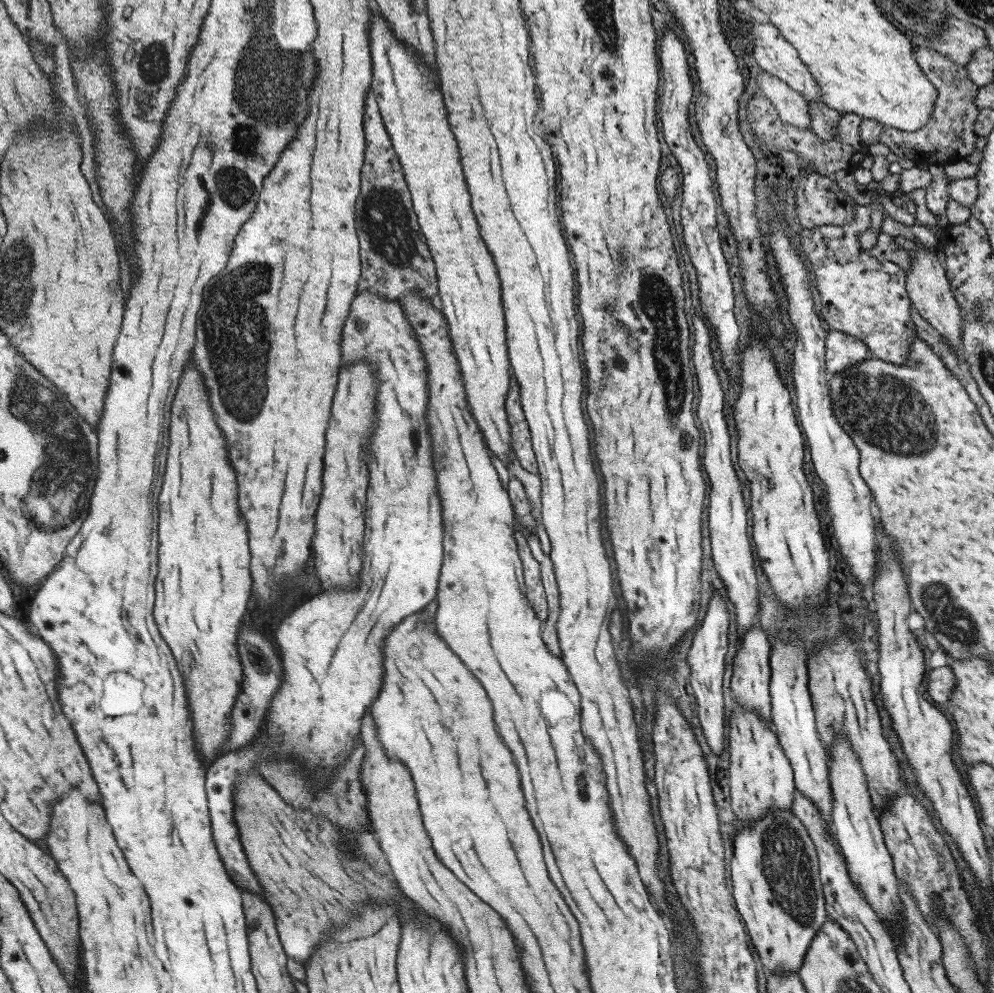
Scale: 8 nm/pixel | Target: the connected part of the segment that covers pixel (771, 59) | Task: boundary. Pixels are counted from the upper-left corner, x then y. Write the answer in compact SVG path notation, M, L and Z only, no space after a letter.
M756 19L751 23L751 36L753 36L753 58L757 66L763 71L776 76L779 80L786 82L789 88L801 94L806 104L809 102L821 102L817 83L811 78L810 72L801 62L797 52L789 42L779 34L779 31L769 22L759 22Z

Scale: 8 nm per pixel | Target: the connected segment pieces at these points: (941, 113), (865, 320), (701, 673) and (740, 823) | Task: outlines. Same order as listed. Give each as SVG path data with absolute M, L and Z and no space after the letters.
M921 48L913 54L913 57L919 70L930 80L935 89L932 114L916 131L905 132L882 127L877 137L878 143L885 144L895 156L904 156L913 163L919 162L925 166L962 159L973 151L973 144L978 137L973 130L973 123L978 113L978 108L975 108L973 102L976 84L973 84L966 75L964 65L955 64L931 49Z
M867 204L857 205L856 209L852 212L852 219L845 221L839 226L823 225L810 229L802 227L801 230L795 234L795 239L798 240L797 252L800 252L801 260L805 260L805 263L809 266L809 272L813 274L813 286L815 286L815 290L819 293L819 306L817 306L817 310L819 310L821 319L829 325L829 329L858 338L858 340L867 347L868 352L879 360L902 365L908 357L908 344L912 343L912 340L917 337L915 334L915 327L913 327L913 322L911 322L911 317L909 317L912 307L911 302L908 299L907 291L905 291L905 276L907 276L907 270L909 270L909 265L911 265L911 252L902 250L901 247L897 246L893 240L895 236L890 236L881 232L876 234L875 246L869 248L869 250L861 248L861 235L869 228L870 214L871 211Z
M713 591L705 616L687 652L687 664L690 668L689 686L693 690L697 703L697 720L701 728L701 736L711 752L719 756L723 751L723 697L721 697L721 676L723 674L723 658L727 652L727 630L729 630L730 603L721 591Z
M772 808L757 820L735 820L733 825L733 856L727 881L736 909L743 918L742 925L745 926L752 949L757 952L765 973L777 968L797 970L813 935L828 918L824 909L823 886L818 877L818 859L813 841L801 821L790 810Z

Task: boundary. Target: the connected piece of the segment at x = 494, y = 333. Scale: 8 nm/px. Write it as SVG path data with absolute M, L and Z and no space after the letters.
M373 6L372 18L370 19L370 27L368 29L369 37L369 49L370 49L370 59L372 66L372 76L369 90L372 92L375 100L376 106L378 108L378 113L382 118L382 123L385 129L385 132L388 134L392 149L397 155L397 160L399 161L403 178L405 179L410 197L411 204L413 207L413 212L416 214L416 221L419 225L419 230L424 236L424 239L427 244L427 248L431 254L433 261L433 266L435 269L436 276L436 290L437 298L436 302L441 308L441 313L445 317L446 325L448 326L448 337L450 338L450 344L452 344L452 352L454 352L454 357L456 358L458 369L460 370L461 378L463 378L464 391L466 394L466 403L468 404L468 409L478 426L478 429L482 433L484 442L487 448L499 459L501 459L505 466L508 463L508 454L513 453L510 434L509 434L509 425L507 422L506 412L504 409L504 400L506 397L507 389L509 384L511 384L511 372L510 366L507 358L507 349L505 346L505 315L503 315L503 309L501 309L500 303L500 285L499 278L497 277L497 271L495 271L495 264L489 255L489 252L486 250L485 244L481 241L481 237L478 231L478 224L476 223L476 218L472 213L472 208L470 207L470 196L466 189L466 184L464 181L464 176L462 173L462 168L460 165L460 158L458 155L458 148L456 145L456 140L454 139L453 133L450 131L447 119L446 112L442 94L440 93L440 88L436 85L434 81L434 72L420 59L420 56L417 53L407 50L401 42L397 42L397 37L394 35L394 32L390 29L390 26L387 24L387 21L380 15L378 9Z

